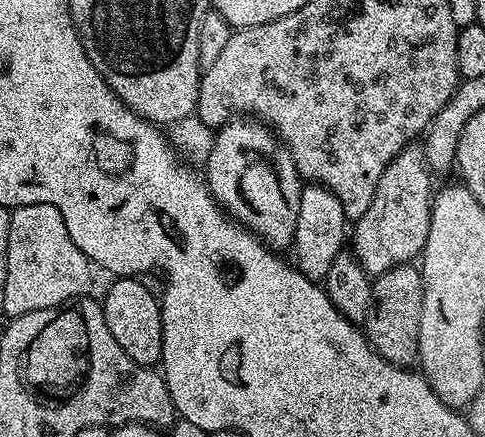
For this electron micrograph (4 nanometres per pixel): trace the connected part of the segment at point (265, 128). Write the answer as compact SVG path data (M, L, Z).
M238 115L226 125L220 126L213 138L209 156L203 162L203 173L218 205L230 214L233 220L241 222L245 228L256 233L270 246L288 246L292 242L299 219L303 178L297 174L297 168L293 157L289 154L289 149L270 126L248 115Z

